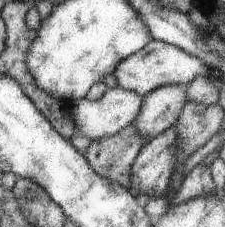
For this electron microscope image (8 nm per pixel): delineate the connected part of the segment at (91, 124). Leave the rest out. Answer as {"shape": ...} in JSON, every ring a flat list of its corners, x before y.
{"shape":[[120,86,108,88,98,100,87,98,73,100,69,109,69,119,75,125,75,132,83,135,84,139,97,140,118,133,122,128,134,123,136,116,141,112,143,97,138,93,125,90]]}

